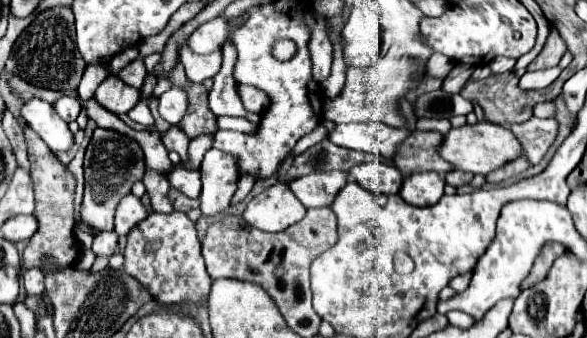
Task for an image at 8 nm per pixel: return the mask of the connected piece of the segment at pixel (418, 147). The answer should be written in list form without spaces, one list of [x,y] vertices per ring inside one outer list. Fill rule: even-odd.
[[[414,130],[400,146],[394,156],[396,168],[404,174],[410,176],[414,172],[438,172],[446,174],[454,170],[444,158],[440,158],[438,148],[442,144],[442,134],[438,132],[418,132]]]

